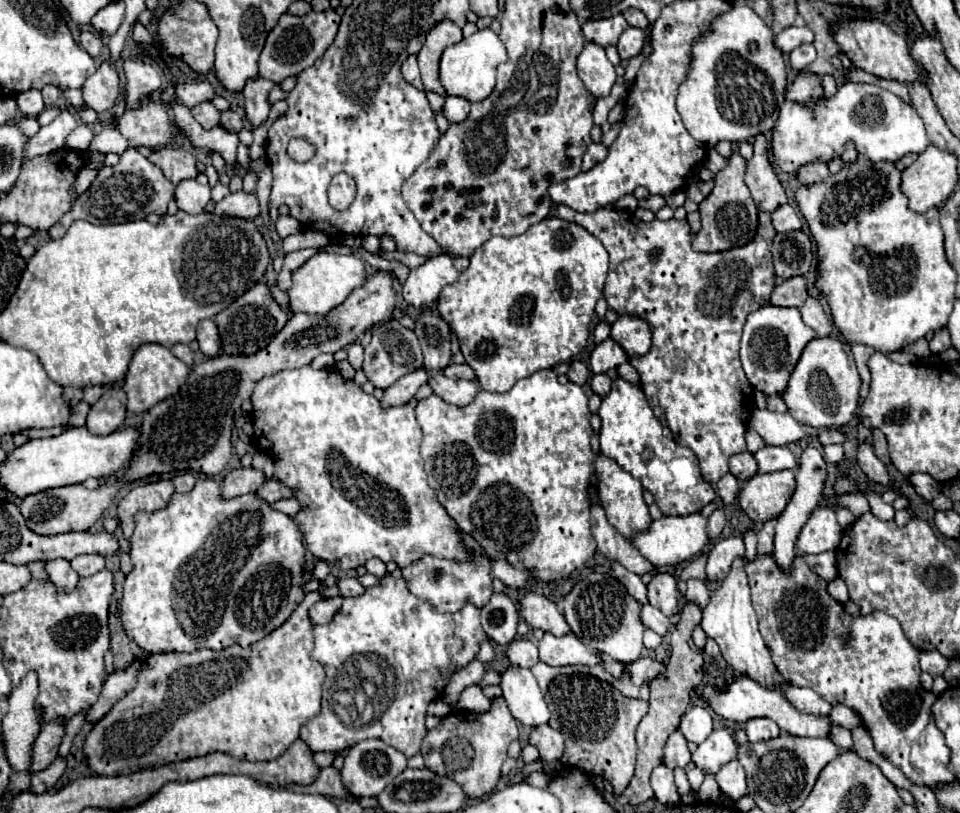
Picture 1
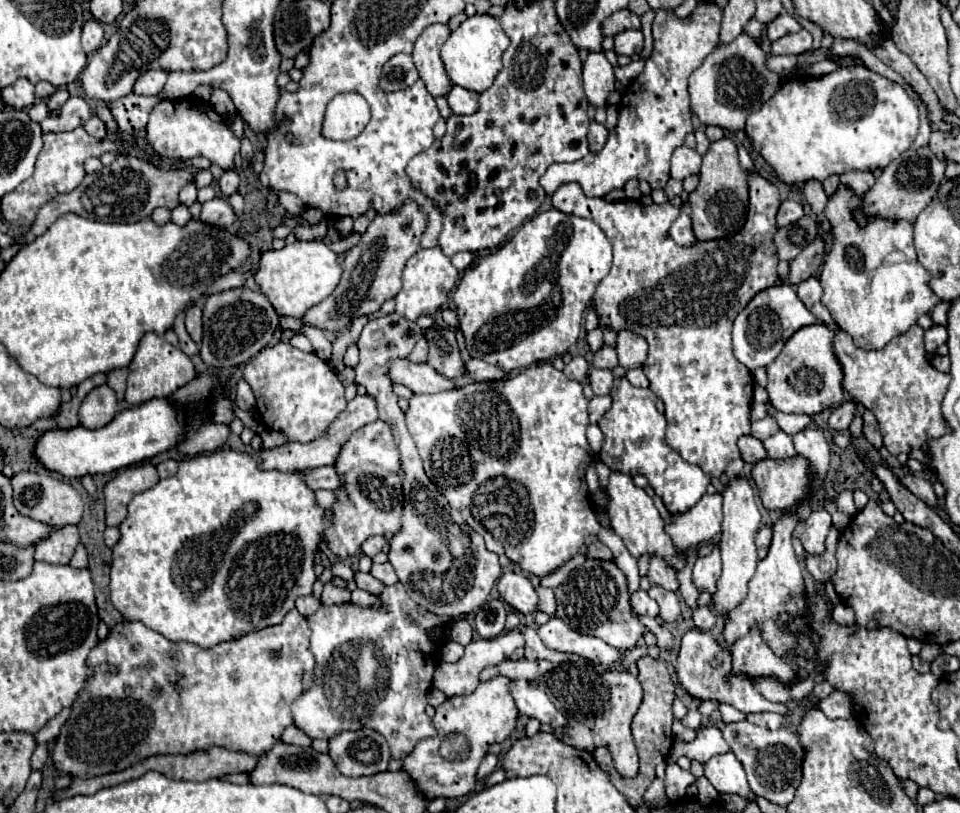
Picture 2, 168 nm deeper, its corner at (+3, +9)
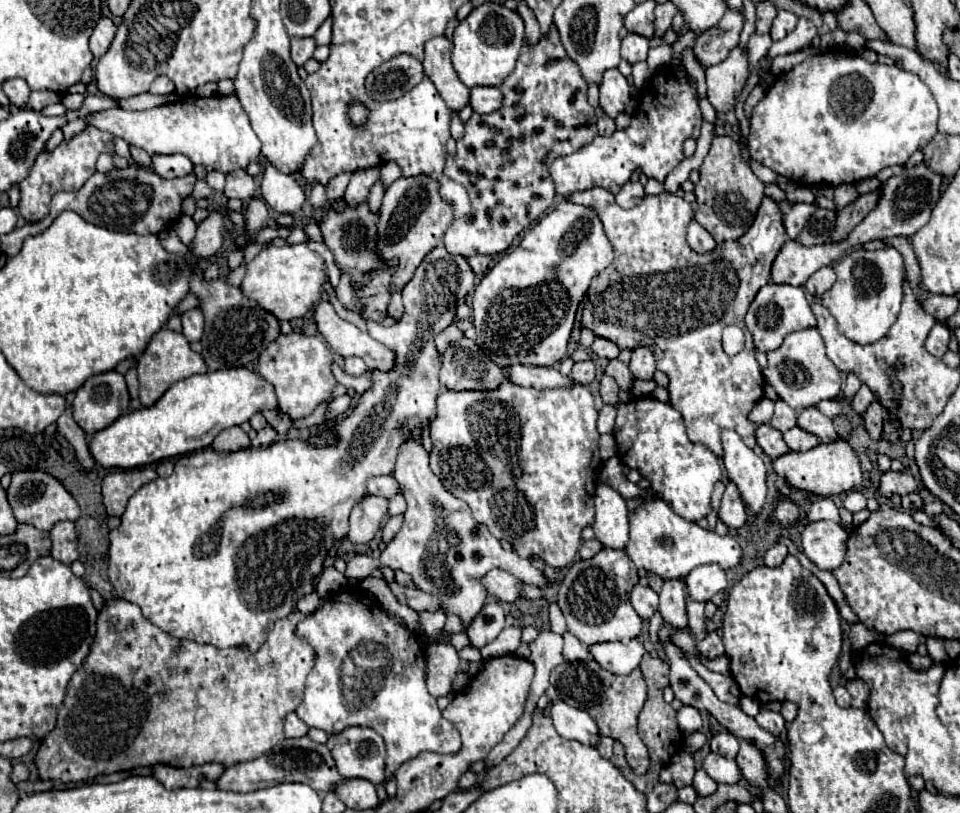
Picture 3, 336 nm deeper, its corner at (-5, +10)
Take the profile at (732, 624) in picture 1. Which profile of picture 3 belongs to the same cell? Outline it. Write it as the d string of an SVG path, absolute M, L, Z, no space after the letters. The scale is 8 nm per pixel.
M734 430L722 432L722 446L722 460L728 476L738 486L742 500L754 518L766 502L766 464L742 442Z

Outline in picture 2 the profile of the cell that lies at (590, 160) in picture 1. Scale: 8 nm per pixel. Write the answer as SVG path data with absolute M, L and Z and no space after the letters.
M592 121L592 123L590 123L590 133L588 133L588 149L590 149L592 153L600 151L600 149L604 147L606 139L608 139L608 129L606 129L604 125Z

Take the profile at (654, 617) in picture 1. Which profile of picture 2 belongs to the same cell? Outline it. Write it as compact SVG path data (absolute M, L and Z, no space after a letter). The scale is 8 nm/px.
M636 591L632 597L630 597L630 605L632 605L632 611L638 613L638 615L648 615L648 617L658 617L658 603L654 599L648 597L646 591Z

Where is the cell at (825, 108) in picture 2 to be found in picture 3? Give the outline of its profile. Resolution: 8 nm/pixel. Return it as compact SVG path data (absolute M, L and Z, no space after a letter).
M826 50L804 58L790 72L780 74L766 90L750 118L750 156L798 186L840 186L876 176L882 168L906 164L936 134L938 106L928 86L902 66L872 64L848 50Z

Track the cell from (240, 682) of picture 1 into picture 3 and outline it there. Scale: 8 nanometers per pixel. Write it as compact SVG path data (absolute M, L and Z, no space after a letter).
M106 600L102 610L98 612L98 620L96 620L96 638L90 646L88 658L84 660L84 664L72 674L68 688L66 688L66 706L62 702L62 706L58 706L58 722L56 728L46 734L40 742L40 748L36 752L36 768L38 768L38 776L40 780L54 780L54 782L82 782L88 776L100 776L100 774L112 774L112 772L122 772L122 770L132 770L138 766L158 766L158 764L168 764L168 766L180 766L180 768L188 768L188 766L200 766L200 764L208 764L208 762L224 762L224 766L234 766L238 762L244 760L254 760L258 756L262 756L264 752L268 752L272 746L276 746L276 742L284 740L284 718L288 712L294 712L296 706L302 702L304 696L304 682L306 676L310 674L312 666L314 666L314 652L308 646L308 642L304 638L298 638L294 634L296 624L304 618L304 614L300 614L298 610L294 610L292 614L280 618L274 628L268 634L268 640L260 646L258 652L250 654L246 650L238 650L238 648L216 648L212 644L196 644L192 640L176 640L174 636L166 634L164 630L160 630L158 626L154 626L152 622L148 622L142 612L140 606L128 602L128 600Z

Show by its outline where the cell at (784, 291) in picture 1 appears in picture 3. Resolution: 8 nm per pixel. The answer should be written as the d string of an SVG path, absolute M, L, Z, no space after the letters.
M874 190L874 192L858 196L854 202L844 206L838 212L838 220L836 220L836 230L832 234L832 242L838 242L838 240L846 238L854 230L854 226L858 226L866 218L866 214L876 206L878 198L880 198L880 190Z

